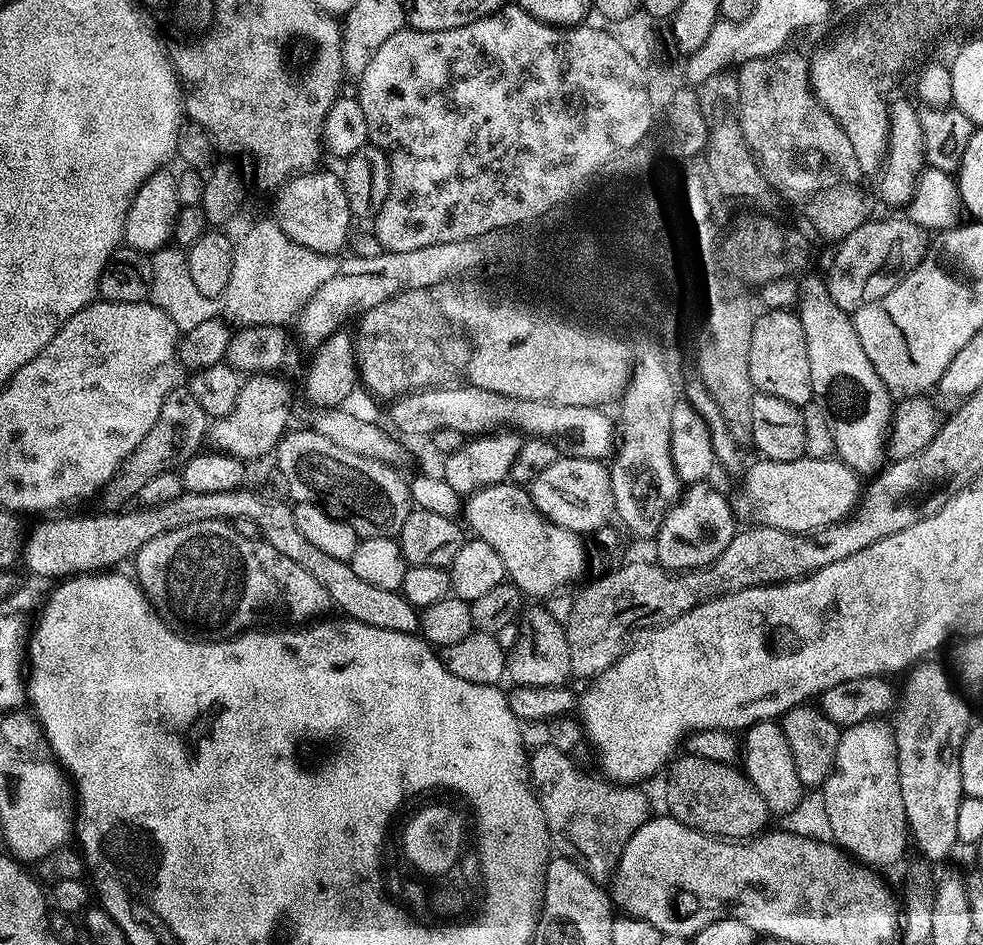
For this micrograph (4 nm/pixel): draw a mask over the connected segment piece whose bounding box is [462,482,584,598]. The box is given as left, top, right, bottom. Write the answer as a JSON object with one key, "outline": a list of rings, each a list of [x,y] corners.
{"outline":[[[505,482],[486,486],[467,497],[462,516],[472,527],[471,535],[494,546],[502,557],[507,579],[519,586],[525,597],[551,597],[559,593],[584,568],[584,544],[577,533],[552,524],[537,510],[527,487]]]}

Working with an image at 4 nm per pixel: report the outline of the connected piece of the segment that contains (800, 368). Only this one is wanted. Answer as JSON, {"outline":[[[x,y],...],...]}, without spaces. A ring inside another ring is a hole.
{"outline":[[[765,311],[765,316],[752,325],[752,342],[750,344],[750,382],[757,393],[765,392],[774,398],[782,398],[782,402],[790,402],[797,406],[808,404],[814,399],[810,378],[810,354],[806,350],[806,330],[802,330],[802,322],[795,311]]]}

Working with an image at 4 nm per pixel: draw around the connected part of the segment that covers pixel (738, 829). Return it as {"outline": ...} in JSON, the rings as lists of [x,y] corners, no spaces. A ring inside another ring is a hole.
{"outline":[[[687,754],[681,756],[680,761],[677,759],[671,765],[672,774],[667,775],[667,811],[672,819],[706,836],[715,836],[729,842],[751,841],[769,827],[770,813],[766,802],[739,767],[710,762],[710,758]]]}

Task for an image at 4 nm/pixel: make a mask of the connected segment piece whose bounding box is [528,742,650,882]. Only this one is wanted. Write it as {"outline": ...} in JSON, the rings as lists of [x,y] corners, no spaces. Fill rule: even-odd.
{"outline":[[[545,742],[541,748],[532,748],[528,757],[528,774],[532,782],[538,802],[544,811],[548,839],[551,847],[570,862],[574,862],[591,880],[604,882],[616,871],[622,858],[622,850],[626,850],[626,842],[634,838],[634,834],[650,819],[650,805],[645,793],[636,786],[625,786],[607,779],[595,780],[587,776],[582,769],[576,768],[573,757],[567,752],[558,750],[558,746]]]}

